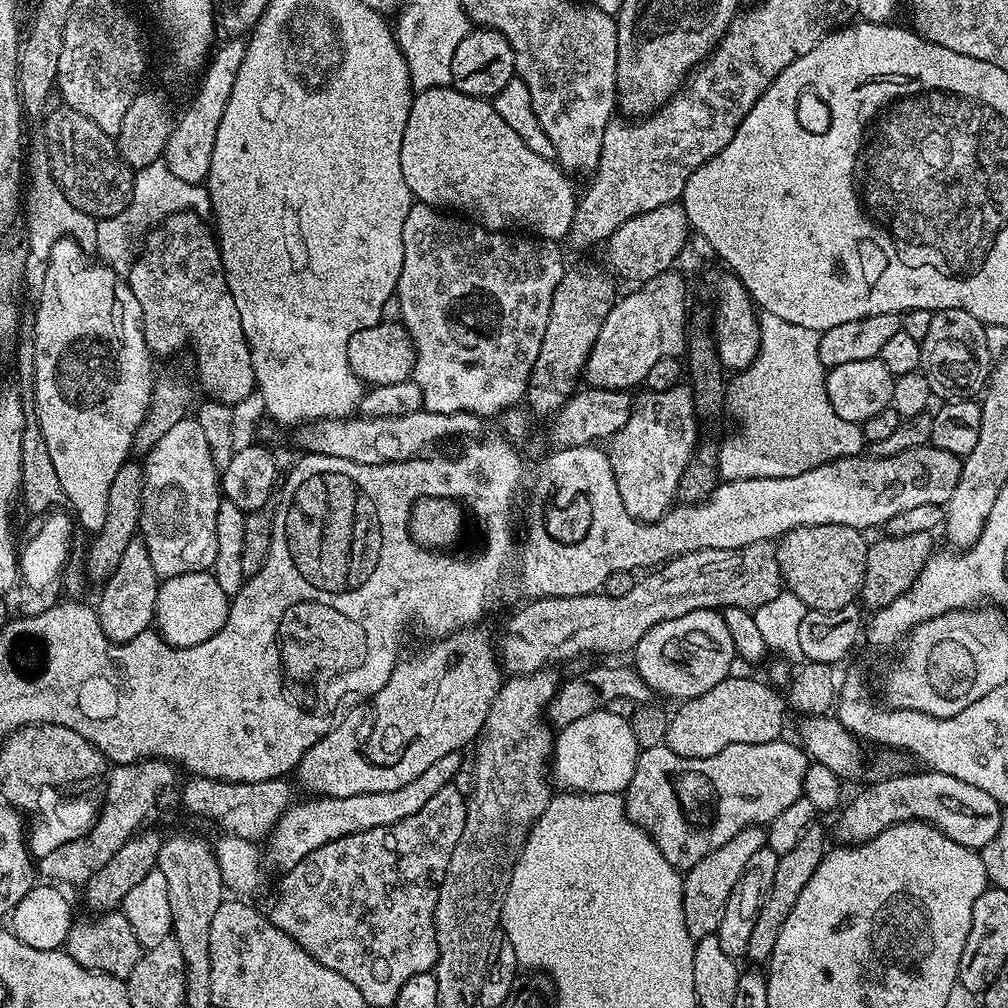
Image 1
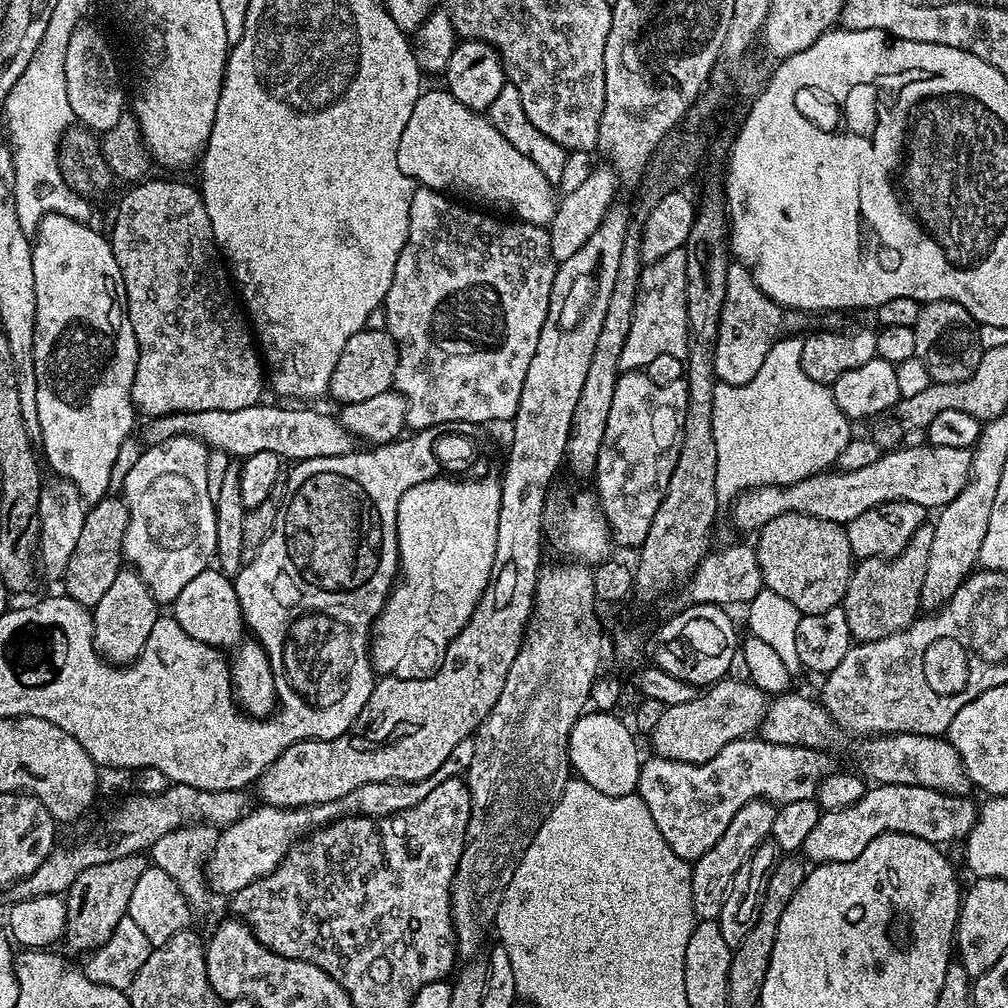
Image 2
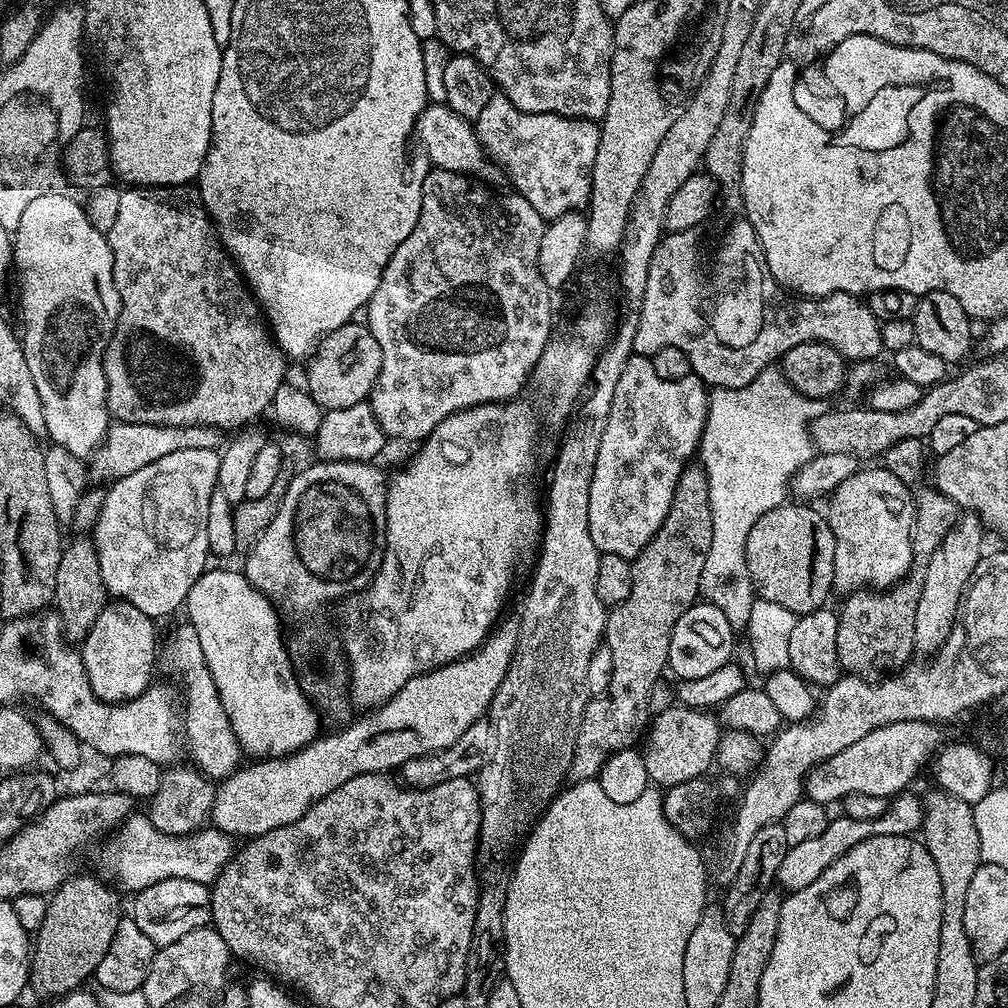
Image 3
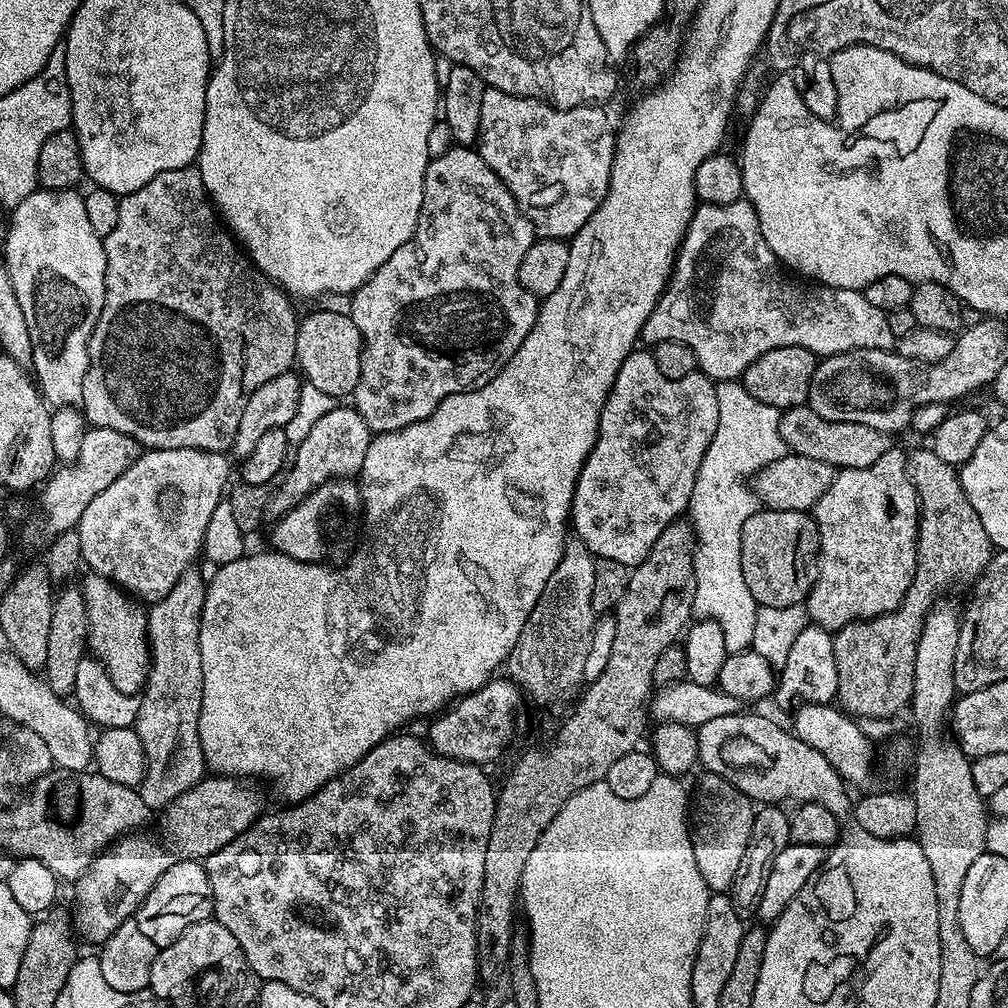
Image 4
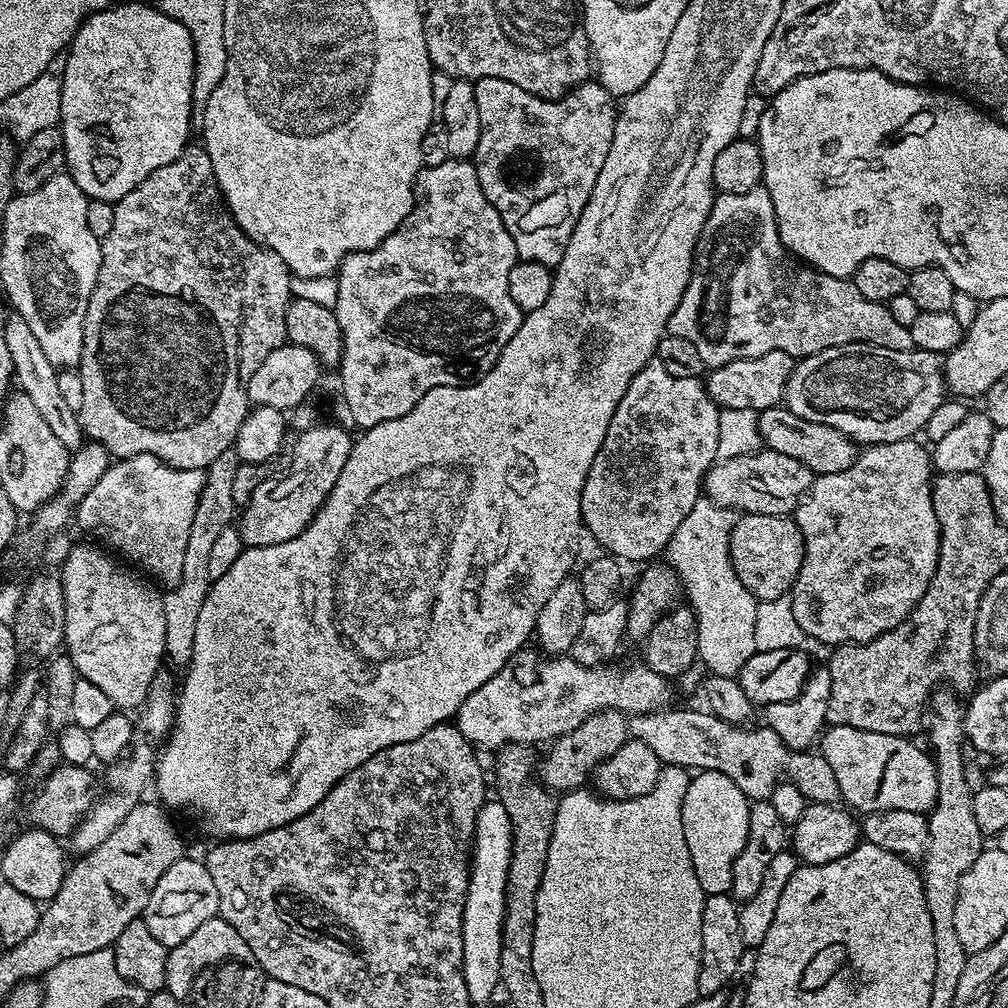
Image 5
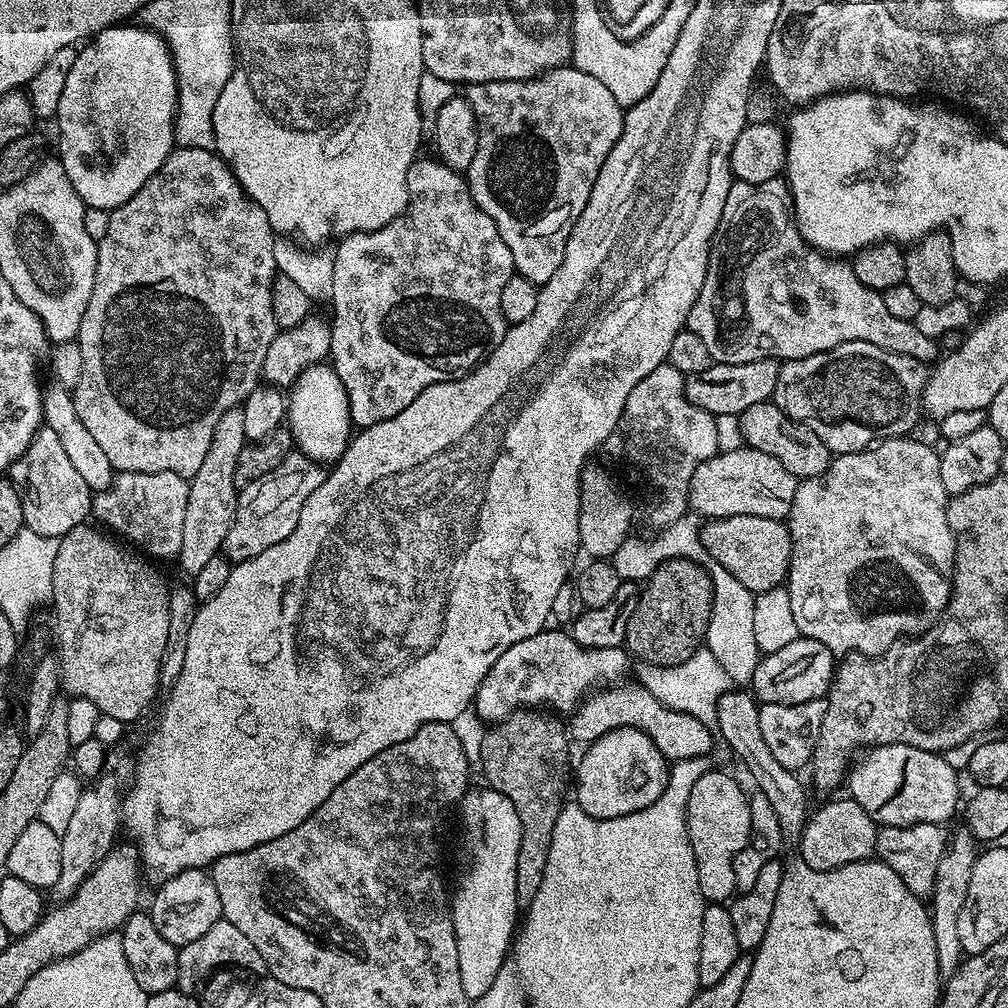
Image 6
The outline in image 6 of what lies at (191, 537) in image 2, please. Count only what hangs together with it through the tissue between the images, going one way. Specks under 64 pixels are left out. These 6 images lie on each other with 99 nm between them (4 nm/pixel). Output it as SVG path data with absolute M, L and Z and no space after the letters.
M116 472L112 485L93 495L90 512L101 520L99 523L105 529L113 528L108 530L129 545L137 544L132 546L141 553L149 557L157 556L152 557L157 561L168 560L171 556L172 559L179 557L182 550L182 525L186 519L187 497L188 480L173 472Z

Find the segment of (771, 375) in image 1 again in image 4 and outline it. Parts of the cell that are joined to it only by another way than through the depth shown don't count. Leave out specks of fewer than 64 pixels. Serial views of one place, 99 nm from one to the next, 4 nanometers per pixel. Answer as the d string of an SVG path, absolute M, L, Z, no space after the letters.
M721 380L716 384L716 397L718 398L718 430L714 430L714 438L710 442L710 446L706 450L706 458L702 458L702 466L698 466L698 478L694 482L694 494L690 498L688 503L687 515L690 517L690 523L692 531L696 537L695 550L693 552L692 561L695 568L695 594L694 594L694 606L692 607L693 615L697 619L712 620L718 623L724 634L724 644L729 655L738 652L747 651L753 642L754 626L756 624L756 611L758 605L753 598L750 590L747 589L745 578L742 576L742 564L741 564L741 538L742 538L742 526L746 522L746 518L750 518L754 513L758 511L758 501L756 499L755 491L751 487L748 488L744 485L744 480L751 481L755 477L756 473L761 468L770 466L770 462L774 462L778 458L782 458L786 454L784 443L782 442L782 434L780 433L780 413L781 409L770 406L766 402L762 402L758 398L754 398L744 388L743 383L734 380Z

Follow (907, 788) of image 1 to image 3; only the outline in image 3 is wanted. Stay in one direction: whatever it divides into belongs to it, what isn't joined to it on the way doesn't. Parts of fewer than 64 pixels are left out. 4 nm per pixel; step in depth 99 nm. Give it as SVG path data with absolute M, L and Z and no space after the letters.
M897 795L889 803L888 809L876 820L855 820L843 814L833 815L828 821L826 830L822 830L822 834L808 839L807 842L798 842L788 847L786 858L782 858L782 866L778 866L776 871L775 883L781 884L779 887L785 893L797 892L810 886L810 882L814 882L814 878L818 878L818 874L822 874L822 870L826 870L831 864L838 862L838 858L842 858L842 854L846 854L858 842L862 842L866 838L871 836L912 836L919 833L924 822L924 806L919 795L917 797L908 795Z

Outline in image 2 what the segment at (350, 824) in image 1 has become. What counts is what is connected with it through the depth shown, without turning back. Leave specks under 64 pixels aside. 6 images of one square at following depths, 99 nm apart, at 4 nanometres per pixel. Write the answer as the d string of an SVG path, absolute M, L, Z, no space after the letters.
M469 738L458 742L458 746L454 746L454 751L450 754L450 758L446 758L446 762L442 762L442 766L438 766L438 770L434 770L434 774L430 774L421 780L370 782L366 786L358 786L358 790L354 790L334 802L322 802L321 804L306 806L305 808L270 808L259 806L260 808L256 809L255 807L238 822L219 829L216 845L211 854L209 854L206 865L206 879L211 891L213 893L221 892L225 898L235 896L238 890L250 886L250 882L254 882L258 878L273 872L284 861L286 854L292 849L293 844L297 840L304 839L304 837L312 832L317 832L318 829L326 827L327 824L333 824L334 821L341 820L344 816L375 816L379 818L381 816L392 816L395 812L401 812L402 810L410 810L410 806L418 806L418 802L422 798L426 798L426 794L430 794L430 790L434 790L434 786L439 786L442 782L446 782L446 778L454 778L455 776L467 773L468 767L474 762L475 749L475 739Z

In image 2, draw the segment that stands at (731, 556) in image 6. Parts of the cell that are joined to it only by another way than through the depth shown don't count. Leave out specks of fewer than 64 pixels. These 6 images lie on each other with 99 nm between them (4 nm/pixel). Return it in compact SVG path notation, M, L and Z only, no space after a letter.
M787 512L770 518L770 522L766 522L758 529L757 536L760 537L754 540L754 547L765 589L773 591L781 598L786 598L786 601L790 602L801 616L822 614L826 610L843 605L854 567L850 538L845 525L836 524L833 520L814 518L805 512Z

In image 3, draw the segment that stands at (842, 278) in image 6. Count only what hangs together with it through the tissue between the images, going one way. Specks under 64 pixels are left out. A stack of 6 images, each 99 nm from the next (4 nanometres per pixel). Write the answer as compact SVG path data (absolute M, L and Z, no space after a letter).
M695 231L671 232L661 239L654 250L654 258L650 258L650 270L646 274L646 294L642 298L638 330L634 334L635 355L651 358L666 346L678 346L688 355L693 373L705 385L712 388L741 388L754 382L754 378L758 378L764 368L773 367L784 357L786 350L794 346L810 342L825 344L841 352L848 362L876 360L884 352L881 321L876 319L861 297L851 296L848 292L835 292L815 298L789 294L777 285L772 276L764 276L764 280L760 280L760 268L748 268L748 284L752 284L752 308L748 308L748 312L752 312L752 328L760 328L760 324L768 324L768 320L772 320L772 324L776 324L776 332L756 332L756 340L752 340L752 344L742 344L742 348L732 348L727 340L720 344L725 339L721 321L708 321L707 314L700 309L700 248L696 245L696 235Z

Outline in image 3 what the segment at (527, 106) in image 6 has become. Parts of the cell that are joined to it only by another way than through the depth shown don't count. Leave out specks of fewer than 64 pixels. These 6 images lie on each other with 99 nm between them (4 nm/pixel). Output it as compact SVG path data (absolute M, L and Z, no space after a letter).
M494 94L490 98L490 102L486 102L482 114L478 114L474 127L476 137L480 139L480 147L491 159L493 156L504 167L505 172L512 179L511 187L519 192L522 198L526 198L526 202L530 202L530 206L534 206L534 210L538 210L538 214L544 217L545 221L557 220L559 216L567 212L587 209L588 202L592 199L592 171L594 170L594 158L598 158L598 142L600 141L600 125L597 121L573 120L571 116L558 116L549 112L523 112L518 110L518 106L514 106L514 102L510 102L510 98L506 98L502 94Z

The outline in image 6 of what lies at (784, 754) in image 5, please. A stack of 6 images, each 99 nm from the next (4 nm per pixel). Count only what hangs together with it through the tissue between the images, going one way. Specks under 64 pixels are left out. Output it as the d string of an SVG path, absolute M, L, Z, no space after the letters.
M629 682L610 686L585 697L568 722L569 737L587 746L614 729L628 727L644 732L658 746L665 759L675 762L690 757L709 755L712 748L711 729L693 715L666 707L656 696L640 686Z

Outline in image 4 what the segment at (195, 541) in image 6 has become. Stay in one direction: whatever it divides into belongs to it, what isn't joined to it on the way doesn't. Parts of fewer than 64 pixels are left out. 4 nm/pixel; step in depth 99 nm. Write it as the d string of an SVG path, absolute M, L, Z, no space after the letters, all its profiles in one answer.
M188 568L174 584L174 590L147 609L148 647L152 663L148 666L148 681L142 689L134 729L145 751L145 774L138 791L149 810L167 809L174 798L195 788L206 775L204 751L200 745L204 685L200 623L206 580L200 577L198 568Z

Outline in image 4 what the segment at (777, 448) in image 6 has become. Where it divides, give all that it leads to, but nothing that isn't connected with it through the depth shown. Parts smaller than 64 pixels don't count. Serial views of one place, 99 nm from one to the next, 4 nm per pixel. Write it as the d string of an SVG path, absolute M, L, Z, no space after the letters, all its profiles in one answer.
M807 406L783 409L780 433L789 453L826 462L837 470L874 466L874 462L894 446L893 437L882 430L874 430L874 426L862 426L862 422L829 422L826 418L818 418L818 414Z

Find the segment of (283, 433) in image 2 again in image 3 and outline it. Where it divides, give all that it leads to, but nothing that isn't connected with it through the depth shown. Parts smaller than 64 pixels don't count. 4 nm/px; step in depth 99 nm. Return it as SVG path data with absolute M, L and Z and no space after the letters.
M116 422L104 435L103 444L90 457L90 476L96 482L121 480L126 478L126 474L134 474L134 470L142 470L142 466L150 466L150 462L158 462L158 458L166 458L166 454L174 454L178 450L219 449L222 444L220 436L222 436L221 429L211 428L205 424L150 426Z

